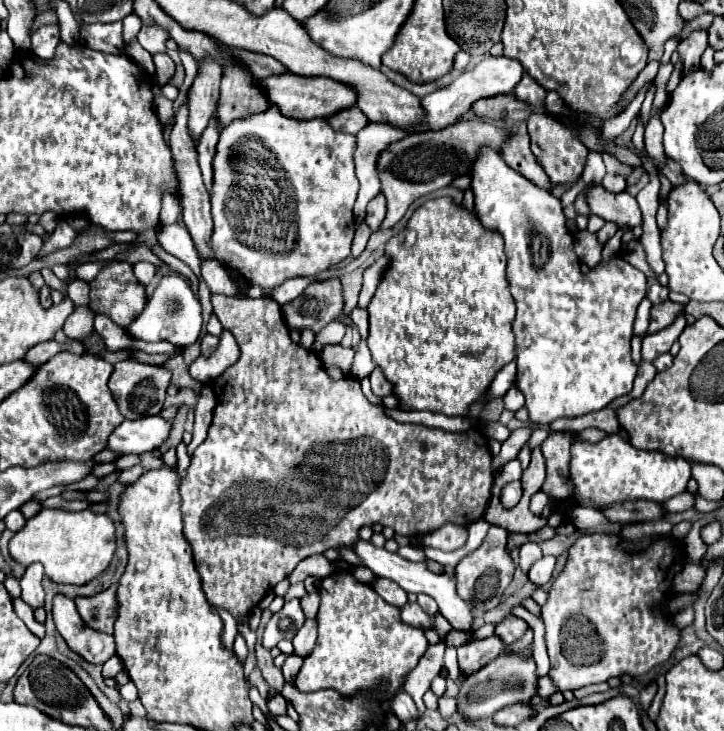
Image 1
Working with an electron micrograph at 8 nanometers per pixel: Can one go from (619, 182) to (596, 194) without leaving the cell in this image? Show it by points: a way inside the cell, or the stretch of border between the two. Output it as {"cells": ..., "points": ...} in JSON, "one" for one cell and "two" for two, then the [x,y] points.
{"cells":"two","points":[[602,184],[602,186],[607,191],[622,193],[622,191],[626,190]]}

